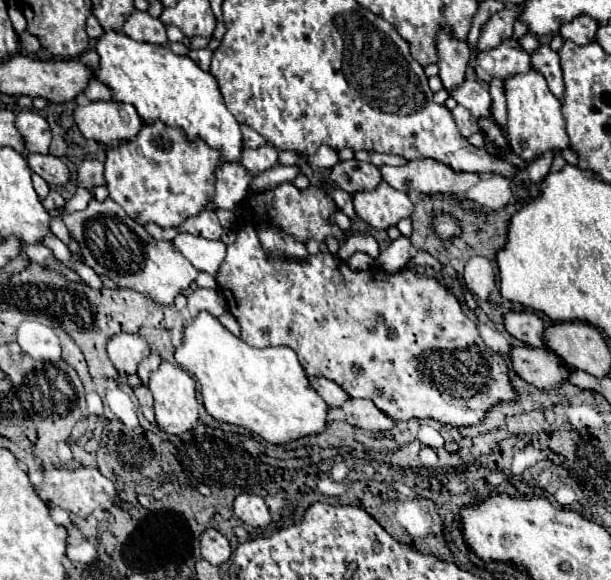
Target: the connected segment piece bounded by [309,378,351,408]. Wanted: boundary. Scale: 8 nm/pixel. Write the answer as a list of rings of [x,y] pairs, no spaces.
[[[309,378],[309,382],[313,384],[313,388],[319,392],[319,396],[331,406],[331,408],[339,408],[345,400],[349,400],[351,396],[333,380],[327,378]]]

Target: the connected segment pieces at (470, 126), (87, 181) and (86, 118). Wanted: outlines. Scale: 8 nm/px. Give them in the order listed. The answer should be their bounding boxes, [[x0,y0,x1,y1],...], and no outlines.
[[451,106,477,136],[77,160,105,188],[75,102,143,148]]

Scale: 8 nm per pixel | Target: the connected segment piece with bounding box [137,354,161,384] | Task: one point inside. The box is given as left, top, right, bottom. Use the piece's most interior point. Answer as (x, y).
(149, 365)

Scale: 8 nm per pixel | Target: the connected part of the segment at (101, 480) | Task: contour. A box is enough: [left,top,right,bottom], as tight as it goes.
[37,468,115,516]

